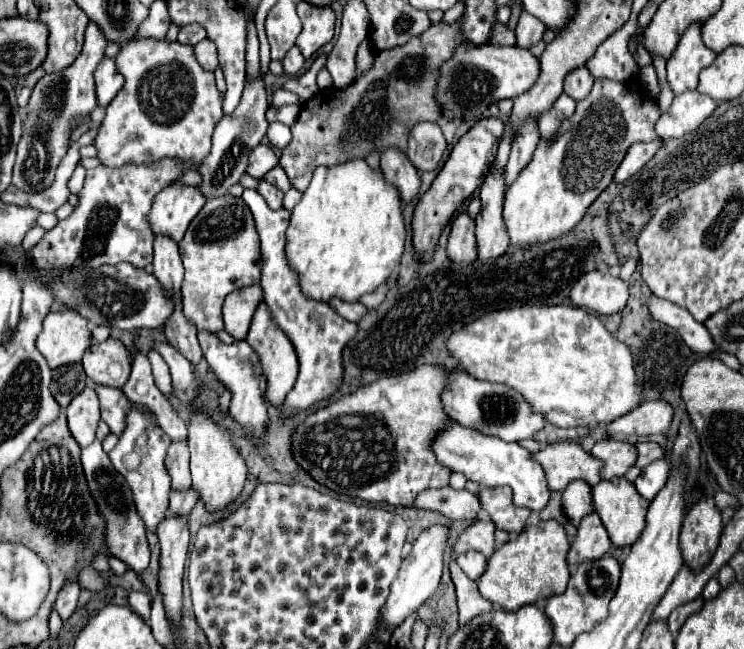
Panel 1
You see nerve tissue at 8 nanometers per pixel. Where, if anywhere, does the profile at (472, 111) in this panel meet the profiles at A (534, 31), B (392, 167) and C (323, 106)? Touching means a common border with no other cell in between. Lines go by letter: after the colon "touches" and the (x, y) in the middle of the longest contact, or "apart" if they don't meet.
A: touches (522, 47)
B: apart
C: touches (437, 77)

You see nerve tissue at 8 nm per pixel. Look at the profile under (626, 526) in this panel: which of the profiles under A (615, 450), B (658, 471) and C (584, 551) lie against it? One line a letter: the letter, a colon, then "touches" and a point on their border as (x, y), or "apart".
A: touches (613, 479)
B: touches (639, 493)
C: touches (604, 527)

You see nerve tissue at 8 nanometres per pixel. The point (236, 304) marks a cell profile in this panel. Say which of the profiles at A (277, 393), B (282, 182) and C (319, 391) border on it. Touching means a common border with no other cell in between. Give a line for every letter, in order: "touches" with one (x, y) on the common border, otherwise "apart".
A: touches (252, 317)
B: apart
C: touches (262, 290)

